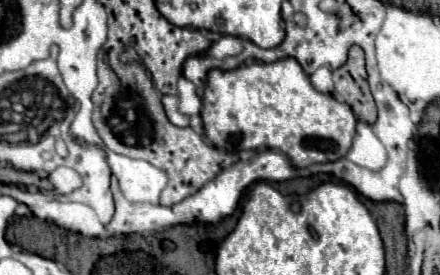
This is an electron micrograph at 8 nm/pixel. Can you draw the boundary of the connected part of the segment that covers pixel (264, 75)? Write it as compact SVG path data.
M282 58L270 64L254 62L250 66L238 66L234 70L210 70L202 106L204 132L216 148L226 152L242 152L254 148L282 150L282 154L290 156L294 166L302 168L312 162L332 162L346 156L356 128L356 116L352 108L346 102L336 100L332 94L318 92L294 58Z

